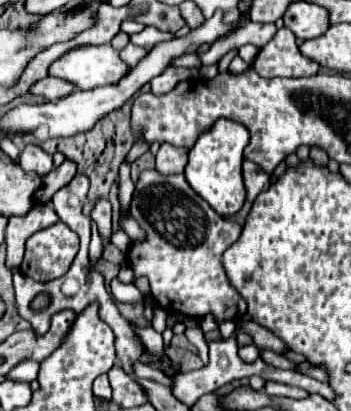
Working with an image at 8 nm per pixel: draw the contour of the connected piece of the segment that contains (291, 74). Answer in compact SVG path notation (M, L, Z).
M280 28L274 38L260 48L252 68L262 78L298 78L298 76L314 76L320 68L318 62L304 58L296 46L296 38L290 34L288 28Z

